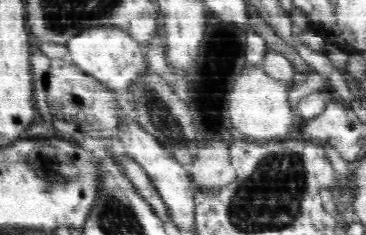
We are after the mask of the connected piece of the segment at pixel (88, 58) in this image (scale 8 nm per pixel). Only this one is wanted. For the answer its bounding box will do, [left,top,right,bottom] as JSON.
[67,25,148,92]

